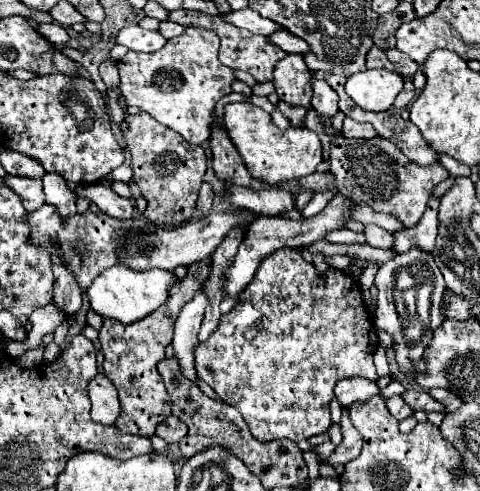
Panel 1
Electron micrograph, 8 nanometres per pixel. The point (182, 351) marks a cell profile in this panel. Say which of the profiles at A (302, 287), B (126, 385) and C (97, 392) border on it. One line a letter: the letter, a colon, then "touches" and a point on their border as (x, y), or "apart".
A: touches (194, 360)
B: touches (180, 312)
C: apart

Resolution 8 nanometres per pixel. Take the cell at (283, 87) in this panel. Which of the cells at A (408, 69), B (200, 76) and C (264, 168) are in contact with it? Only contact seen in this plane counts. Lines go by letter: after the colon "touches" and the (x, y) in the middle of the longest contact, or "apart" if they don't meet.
A: apart
B: apart
C: apart

